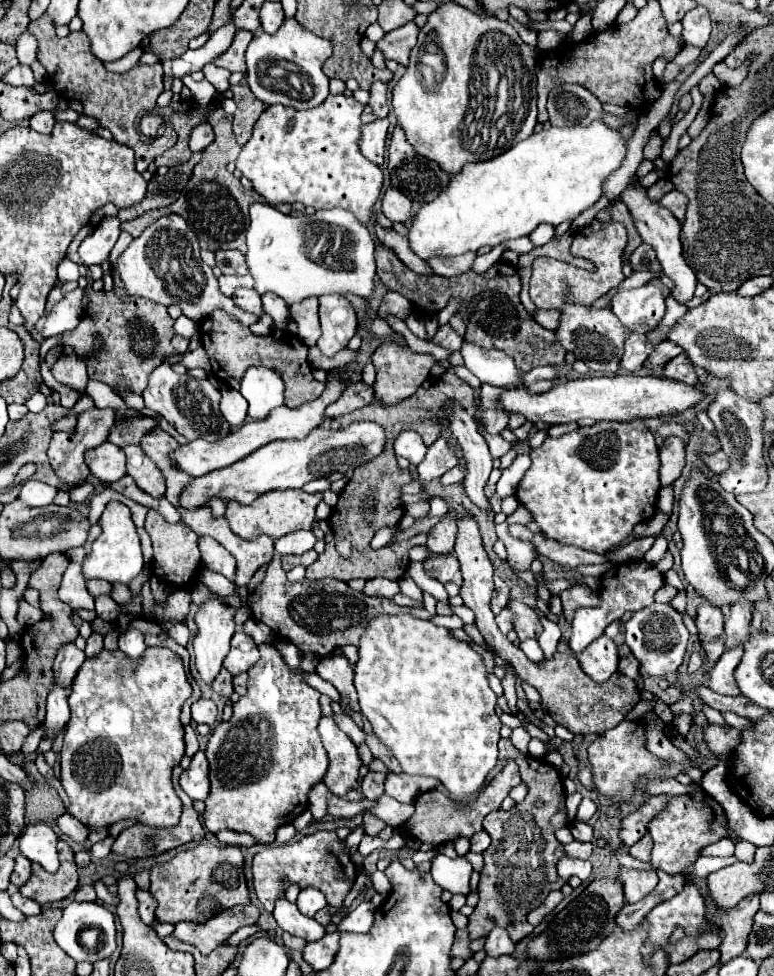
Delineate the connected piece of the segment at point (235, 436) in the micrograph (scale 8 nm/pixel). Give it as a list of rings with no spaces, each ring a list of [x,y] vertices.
[[[339,367],[339,369],[333,369],[327,377],[327,387],[325,391],[321,393],[321,397],[317,397],[315,401],[309,401],[309,403],[303,403],[301,407],[297,409],[289,409],[289,407],[277,407],[273,409],[265,419],[261,421],[253,421],[253,423],[245,423],[239,431],[231,433],[229,437],[225,437],[223,441],[215,441],[215,443],[209,443],[205,439],[195,439],[195,441],[189,441],[185,445],[181,445],[179,449],[175,449],[173,453],[169,453],[169,459],[171,463],[185,471],[187,475],[191,477],[201,477],[209,471],[215,471],[215,469],[221,469],[221,467],[227,467],[227,465],[233,465],[235,461],[247,457],[249,453],[257,451],[261,445],[267,445],[271,441],[279,441],[279,439],[303,439],[311,433],[311,429],[319,427],[321,425],[321,417],[323,417],[323,411],[327,409],[327,405],[331,405],[333,401],[337,401],[341,397],[341,393],[345,391],[345,387],[351,383],[351,379],[347,379],[347,367]]]

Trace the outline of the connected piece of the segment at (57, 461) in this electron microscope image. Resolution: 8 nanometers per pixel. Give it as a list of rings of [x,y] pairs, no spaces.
[[[93,407],[93,409],[83,411],[79,415],[75,433],[59,431],[59,433],[53,435],[53,439],[49,443],[47,455],[49,455],[51,467],[53,467],[55,475],[61,479],[61,483],[65,483],[67,487],[73,489],[73,487],[77,487],[89,475],[89,467],[85,465],[83,455],[85,455],[85,451],[89,451],[89,449],[93,449],[93,447],[97,447],[97,445],[107,441],[107,433],[109,433],[109,429],[113,427],[115,421],[117,421],[117,411],[115,409],[97,409],[97,407]]]

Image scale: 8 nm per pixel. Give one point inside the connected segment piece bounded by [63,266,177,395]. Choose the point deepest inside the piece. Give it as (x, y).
(136, 332)

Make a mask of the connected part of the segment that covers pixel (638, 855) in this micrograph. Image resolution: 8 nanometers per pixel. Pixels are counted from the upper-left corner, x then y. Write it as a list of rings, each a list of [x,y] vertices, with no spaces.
[[[645,835],[645,837],[641,837],[641,841],[637,841],[633,847],[629,847],[629,853],[639,861],[649,861],[651,859],[651,847],[653,847],[653,841],[649,835]]]

